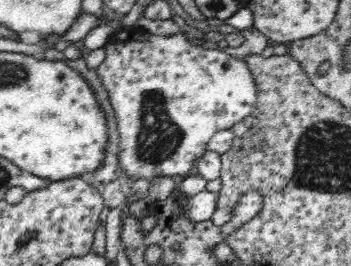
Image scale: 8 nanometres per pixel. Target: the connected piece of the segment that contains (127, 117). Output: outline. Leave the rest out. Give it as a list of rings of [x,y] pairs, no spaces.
[[[123,28],[113,32],[103,48],[105,59],[95,71],[108,92],[108,101],[114,111],[116,124],[113,128],[118,132],[116,165],[126,177],[150,181],[159,176],[188,174],[194,162],[204,154],[206,142],[220,130],[248,117],[256,106],[255,80],[242,59],[233,58],[220,49],[193,45],[180,33],[166,38]]]

